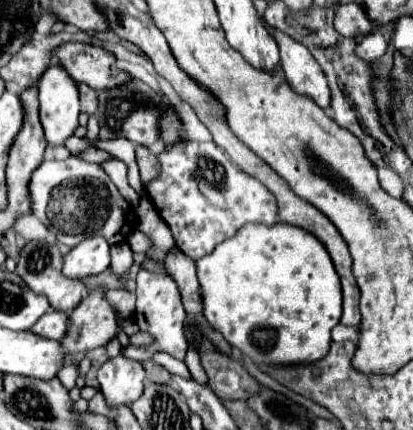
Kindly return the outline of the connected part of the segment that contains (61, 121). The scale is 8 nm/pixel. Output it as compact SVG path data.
M59 65L47 67L39 83L41 123L51 147L63 145L79 127L79 89L77 83Z

